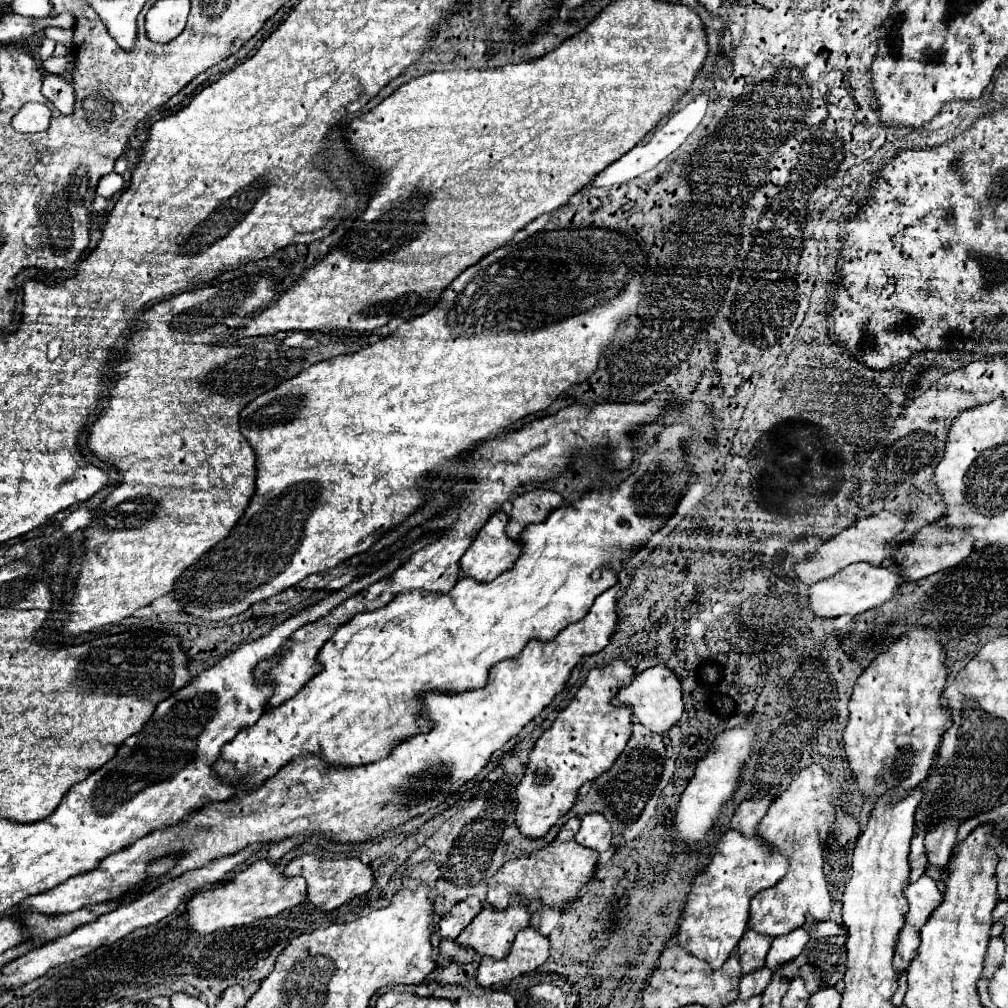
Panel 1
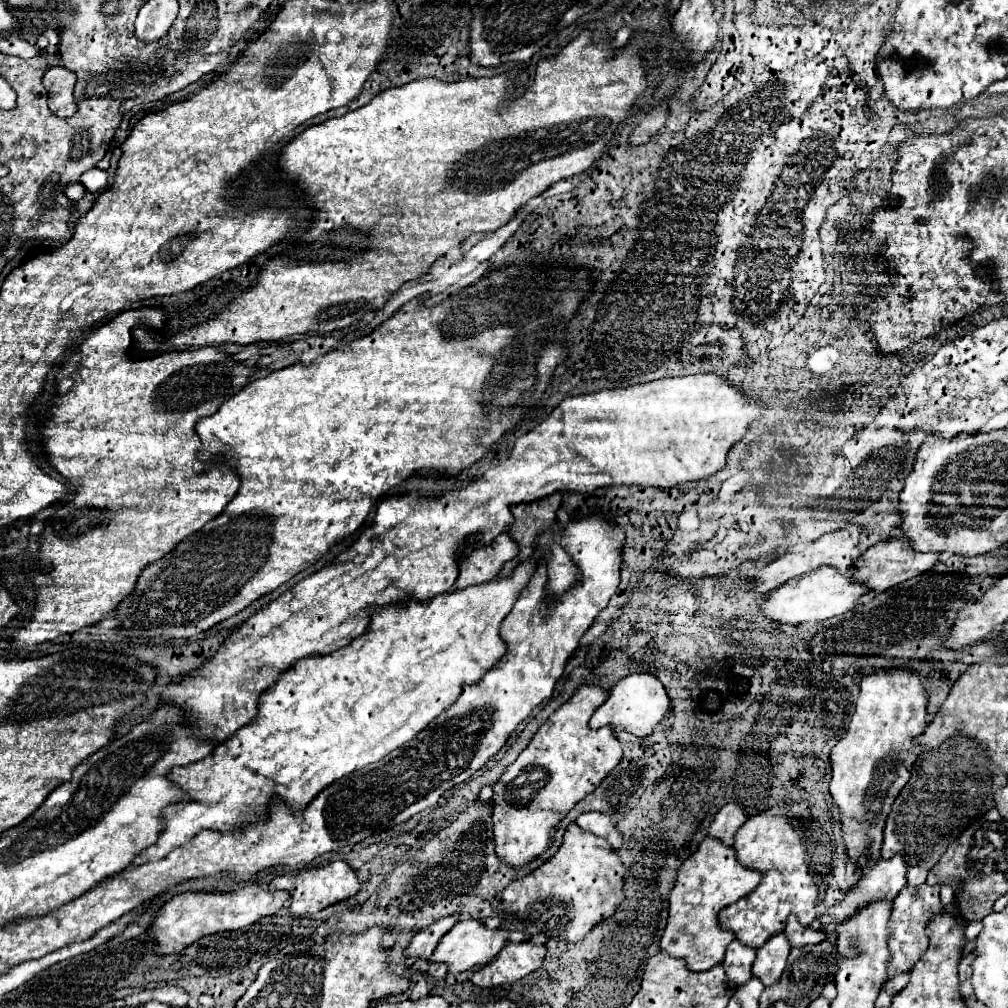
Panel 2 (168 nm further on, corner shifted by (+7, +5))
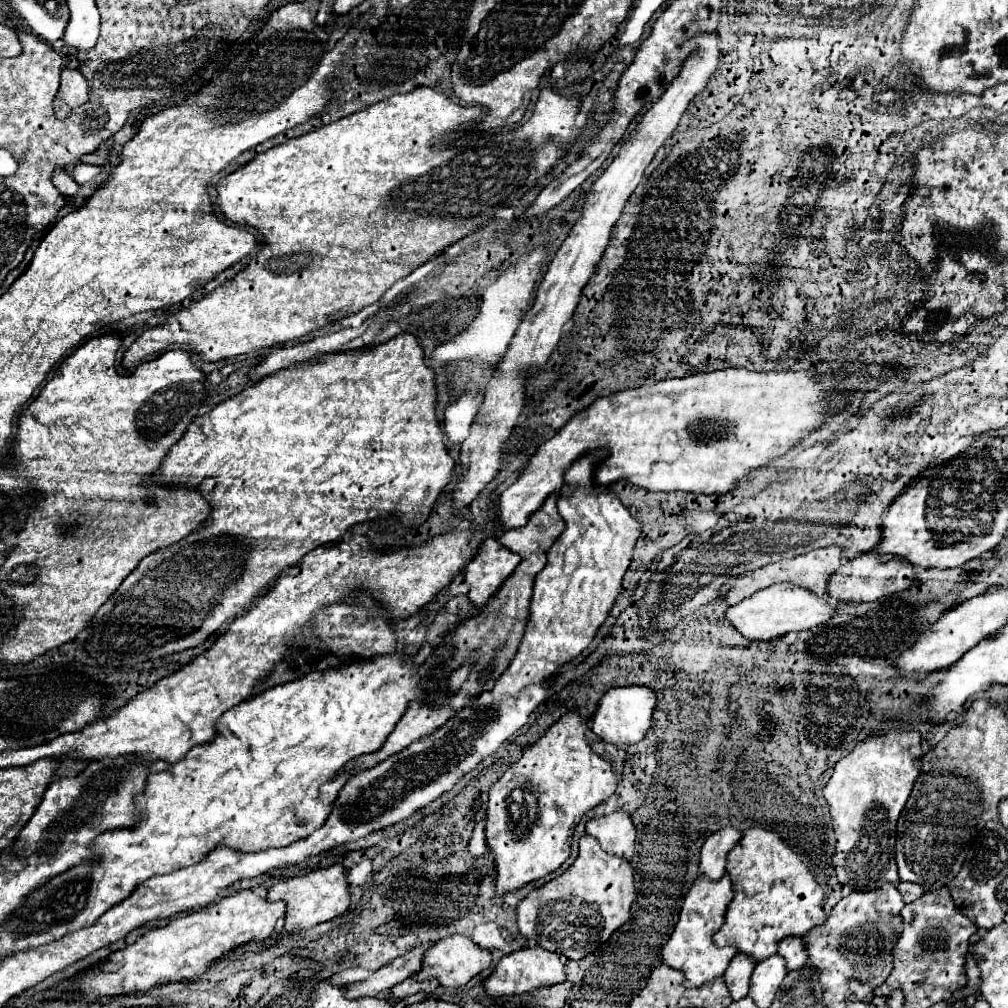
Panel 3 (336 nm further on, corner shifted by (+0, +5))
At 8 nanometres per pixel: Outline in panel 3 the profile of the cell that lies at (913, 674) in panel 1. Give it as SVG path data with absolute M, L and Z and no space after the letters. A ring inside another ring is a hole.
M883 720L885 728L857 742L847 756L843 756L835 764L835 772L827 782L823 796L829 804L829 814L833 818L833 828L837 834L837 850L833 856L835 872L841 884L849 884L855 890L873 890L875 886L883 886L885 882L899 882L895 861L897 818L911 794L911 788L921 772L921 732L909 728L899 728L897 720Z

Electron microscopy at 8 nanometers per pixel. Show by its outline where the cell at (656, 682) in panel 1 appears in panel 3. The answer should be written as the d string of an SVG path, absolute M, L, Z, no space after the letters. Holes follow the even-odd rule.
M623 686L623 688L611 688L599 702L597 712L591 720L591 730L603 740L613 744L631 744L639 742L647 736L653 724L653 712L655 712L657 696L647 686Z

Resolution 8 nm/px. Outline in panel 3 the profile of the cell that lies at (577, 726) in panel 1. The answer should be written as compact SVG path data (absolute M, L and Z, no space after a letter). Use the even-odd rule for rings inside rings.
M575 712L563 714L489 790L485 834L495 856L495 886L501 894L557 870L571 854L571 836L581 816L615 792L613 762L593 752L587 730L587 718ZM527 790L537 798L535 810L527 810Z

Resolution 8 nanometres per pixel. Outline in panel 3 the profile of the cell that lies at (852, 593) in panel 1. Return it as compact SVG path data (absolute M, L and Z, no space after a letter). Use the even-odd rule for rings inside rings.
M783 582L783 584L773 584L769 588L763 588L755 592L753 596L745 598L743 602L731 606L725 614L725 618L747 638L747 640L769 640L777 636L785 636L787 632L801 632L801 630L811 630L819 624L825 624L829 618L835 616L837 600L829 596L817 596L815 592Z

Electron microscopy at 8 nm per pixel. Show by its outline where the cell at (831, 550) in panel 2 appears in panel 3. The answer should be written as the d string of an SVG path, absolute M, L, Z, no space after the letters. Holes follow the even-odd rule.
M831 544L831 546L825 546L825 548L817 548L817 550L811 550L807 554L785 558L785 560L781 560L777 564L767 564L767 566L755 570L755 572L743 574L743 578L727 590L725 598L733 606L733 604L739 604L741 600L745 600L747 596L755 594L757 590L763 590L763 588L767 588L767 586L771 586L775 582L795 582L799 586L807 586L807 588L815 590L815 594L825 594L825 590L829 586L829 576L835 574L835 570L843 562L845 562L845 558L843 558L843 548L841 546Z

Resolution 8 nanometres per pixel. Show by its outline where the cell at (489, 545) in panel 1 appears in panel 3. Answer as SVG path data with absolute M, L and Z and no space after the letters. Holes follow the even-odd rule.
M489 536L479 548L479 556L465 568L465 584L469 586L467 598L483 606L519 562L521 558L515 552L499 544L495 536Z

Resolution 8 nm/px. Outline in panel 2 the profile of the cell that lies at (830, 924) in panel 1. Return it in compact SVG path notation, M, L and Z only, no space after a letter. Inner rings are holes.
M790 918L786 922L784 934L786 934L792 948L806 946L806 944L820 944L822 940L826 940L826 932L820 932L820 930L814 930L814 928L808 928L808 926L800 926L800 924L792 922Z

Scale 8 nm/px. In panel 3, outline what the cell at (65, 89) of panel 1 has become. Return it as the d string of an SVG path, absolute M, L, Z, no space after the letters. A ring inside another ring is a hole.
M65 68L61 74L61 88L55 98L55 114L59 120L67 118L73 108L79 108L87 102L89 88L83 74L77 68Z

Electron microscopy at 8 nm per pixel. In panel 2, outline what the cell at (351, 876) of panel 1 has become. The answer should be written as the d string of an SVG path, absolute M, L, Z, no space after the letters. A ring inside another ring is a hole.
M342 860L330 862L322 868L312 868L312 870L300 870L298 874L284 874L284 876L276 876L270 882L270 892L274 890L286 890L290 892L290 914L294 918L302 918L302 916L312 916L336 902L342 902L350 896L354 896L360 888L358 876L356 872Z

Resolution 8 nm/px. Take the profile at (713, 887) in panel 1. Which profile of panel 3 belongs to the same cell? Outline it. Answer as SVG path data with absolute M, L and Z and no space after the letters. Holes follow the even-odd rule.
M725 872L725 876L719 880L711 880L703 874L697 876L695 882L691 884L689 892L683 898L679 924L675 926L669 942L663 946L661 958L669 966L685 972L685 986L689 986L689 988L697 988L697 986L701 986L701 984L705 984L717 976L723 976L731 958L737 952L735 946L723 946L721 948L713 942L713 934L723 924L723 910L727 910L727 902L731 902L731 896L733 896L731 878Z

